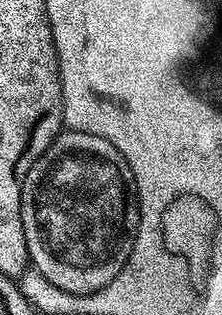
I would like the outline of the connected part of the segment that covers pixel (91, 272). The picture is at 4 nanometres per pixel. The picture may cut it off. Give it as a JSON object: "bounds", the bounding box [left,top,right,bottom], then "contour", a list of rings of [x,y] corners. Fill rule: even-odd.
{"bounds":[21,130,139,294],"contour":[[[76,130],[60,132],[25,176],[21,188],[21,224],[30,265],[42,272],[45,280],[70,294],[92,294],[105,288],[129,260],[139,227],[139,204],[130,168],[109,140]]]}

